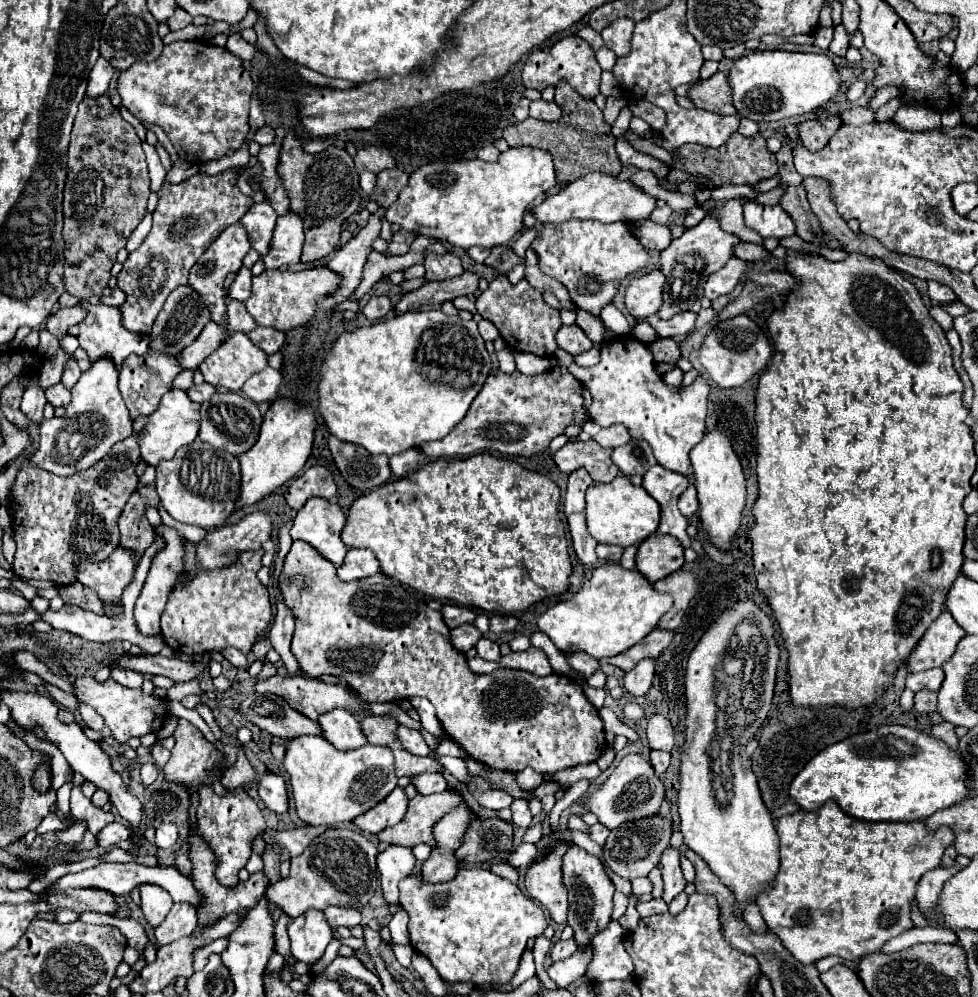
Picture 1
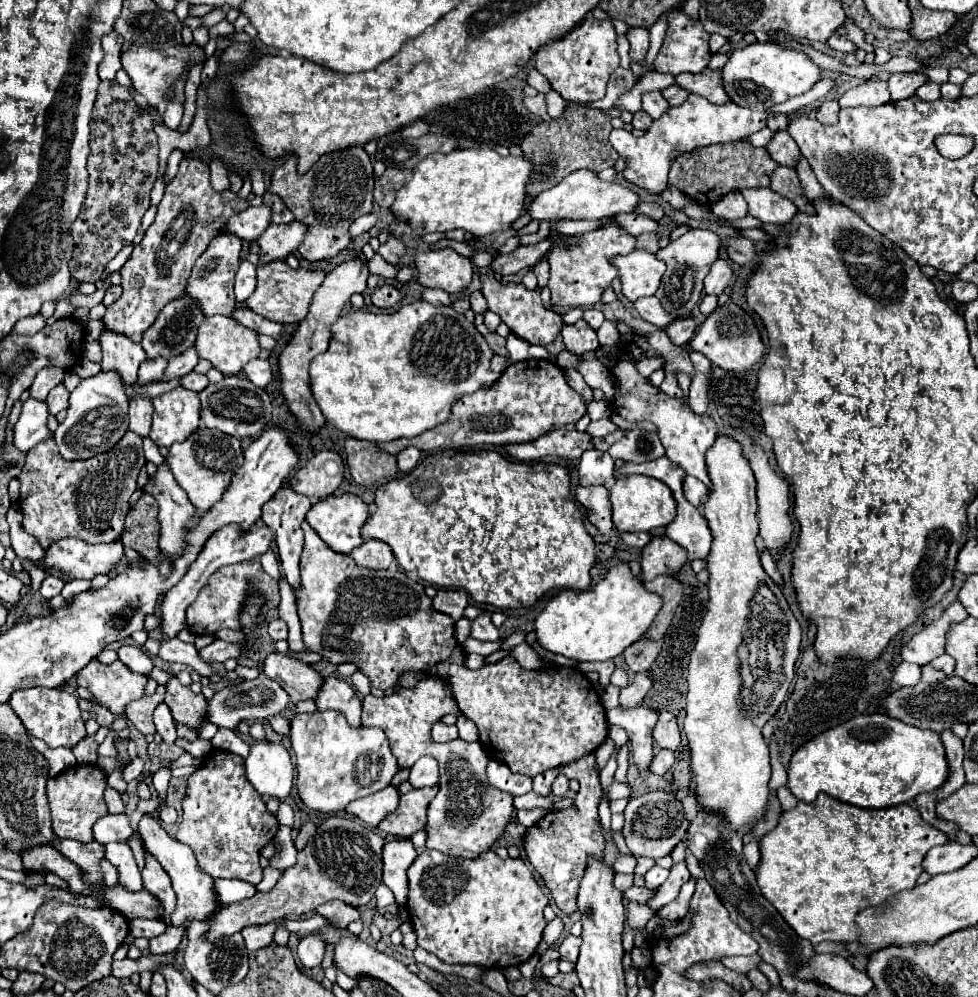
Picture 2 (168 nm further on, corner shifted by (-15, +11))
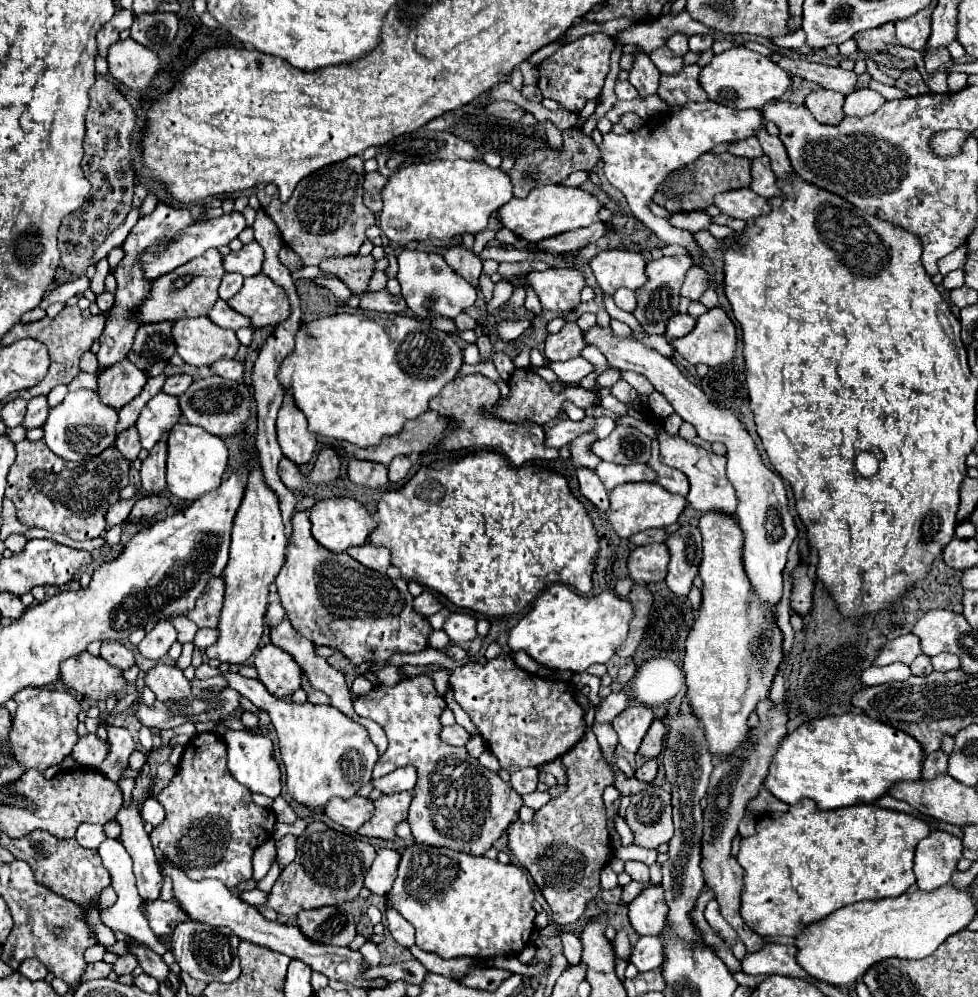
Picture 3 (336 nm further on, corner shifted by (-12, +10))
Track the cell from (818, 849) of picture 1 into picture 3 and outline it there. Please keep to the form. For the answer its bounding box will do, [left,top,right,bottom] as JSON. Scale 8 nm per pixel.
[738,800,930,936]

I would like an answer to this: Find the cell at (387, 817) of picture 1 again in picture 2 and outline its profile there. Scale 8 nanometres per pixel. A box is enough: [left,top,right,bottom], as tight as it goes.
[345,785,399,827]

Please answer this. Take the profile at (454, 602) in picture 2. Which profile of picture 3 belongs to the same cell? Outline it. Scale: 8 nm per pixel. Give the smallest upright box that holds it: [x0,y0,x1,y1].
[414,590,444,616]

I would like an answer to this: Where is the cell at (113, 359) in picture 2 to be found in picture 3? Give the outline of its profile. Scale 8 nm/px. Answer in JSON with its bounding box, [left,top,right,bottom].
[98,358,146,410]

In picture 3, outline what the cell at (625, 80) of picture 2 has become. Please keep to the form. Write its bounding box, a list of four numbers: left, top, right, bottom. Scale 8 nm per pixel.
[616,80,640,100]

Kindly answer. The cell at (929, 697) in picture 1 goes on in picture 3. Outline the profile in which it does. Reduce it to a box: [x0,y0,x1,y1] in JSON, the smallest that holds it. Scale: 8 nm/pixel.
[910,654,932,676]

